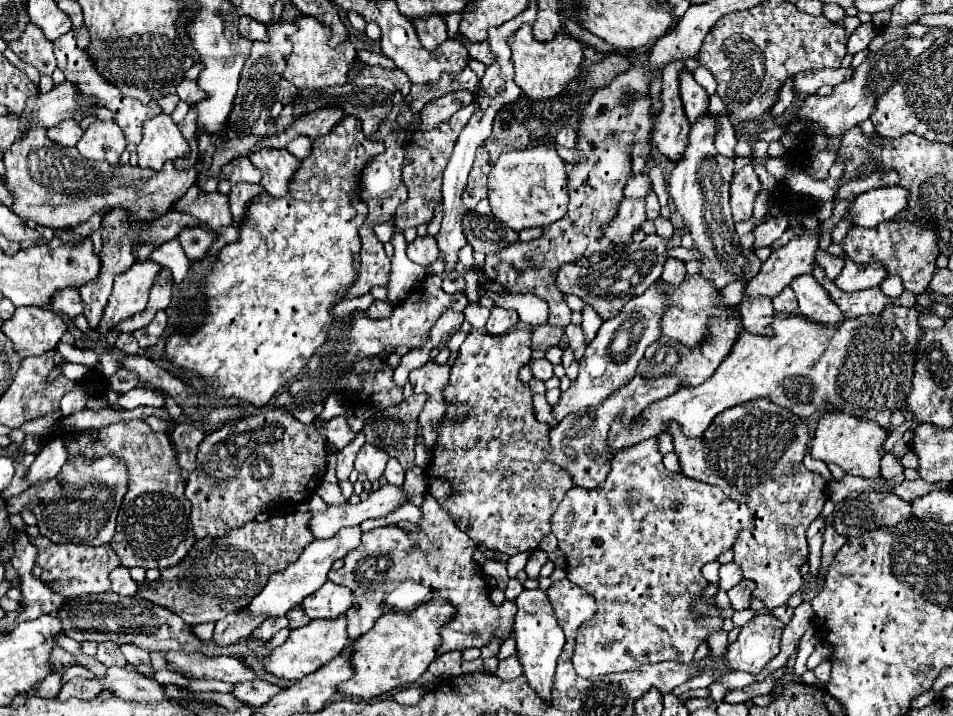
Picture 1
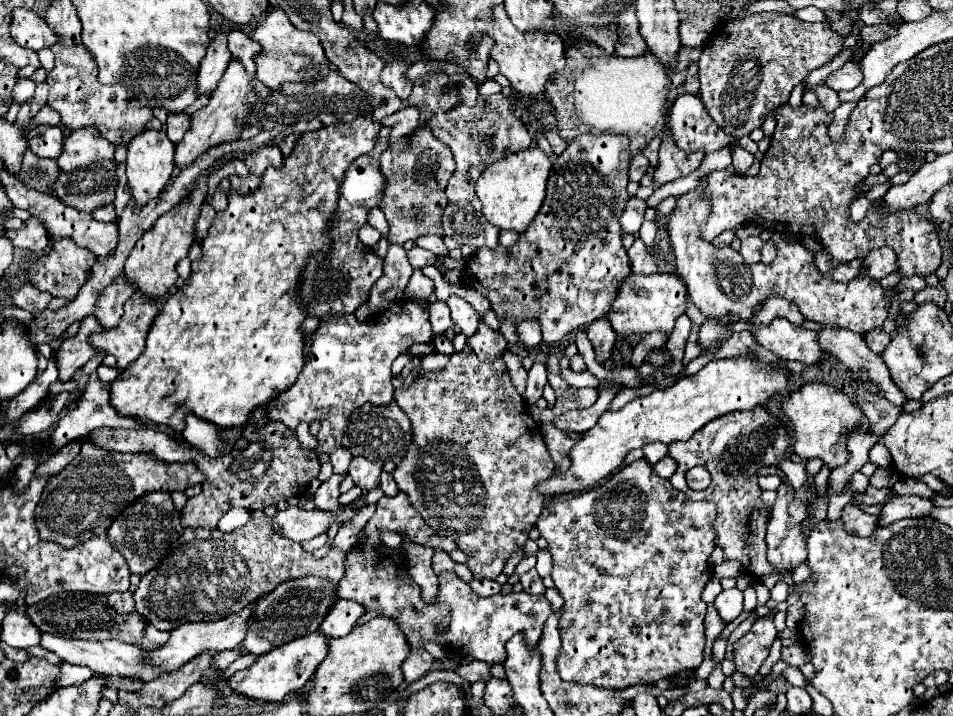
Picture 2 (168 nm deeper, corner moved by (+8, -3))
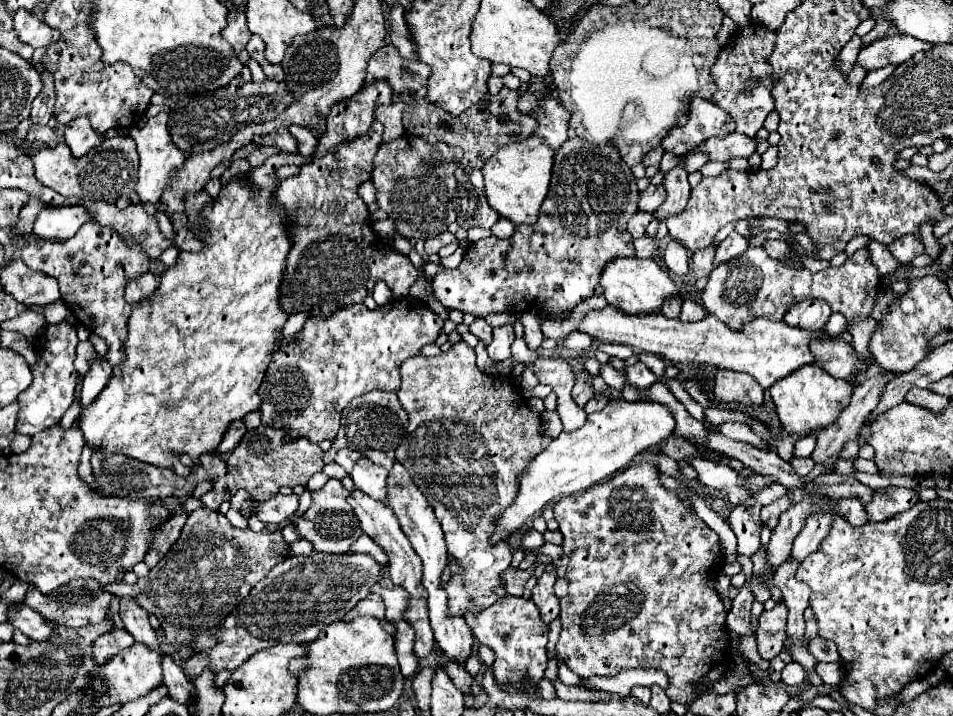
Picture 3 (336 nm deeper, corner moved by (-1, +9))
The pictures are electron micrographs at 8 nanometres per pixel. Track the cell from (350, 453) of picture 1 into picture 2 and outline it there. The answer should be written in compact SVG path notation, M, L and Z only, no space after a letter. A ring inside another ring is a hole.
M333 474L327 482L323 482L319 486L319 490L313 494L313 504L317 510L327 510L327 512L335 512L339 508L339 482L343 480L343 476Z

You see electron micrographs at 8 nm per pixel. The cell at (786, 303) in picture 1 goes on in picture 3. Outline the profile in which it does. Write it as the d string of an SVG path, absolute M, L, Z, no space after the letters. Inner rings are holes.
M806 298L806 300L798 300L798 304L794 304L790 312L786 312L784 322L788 326L796 326L804 330L820 330L828 322L830 314L832 310L824 300Z

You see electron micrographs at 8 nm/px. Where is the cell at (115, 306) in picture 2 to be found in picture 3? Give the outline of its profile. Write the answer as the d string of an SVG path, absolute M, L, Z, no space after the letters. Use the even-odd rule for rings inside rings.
M86 222L68 240L30 242L22 250L22 260L28 264L28 268L58 278L62 300L68 304L80 324L106 340L110 350L104 358L112 368L118 368L118 364L122 364L126 358L126 352L122 352L122 340L126 338L126 320L132 312L132 306L124 300L124 288L130 280L136 280L148 272L150 258L146 252L140 246L128 248L112 228Z

